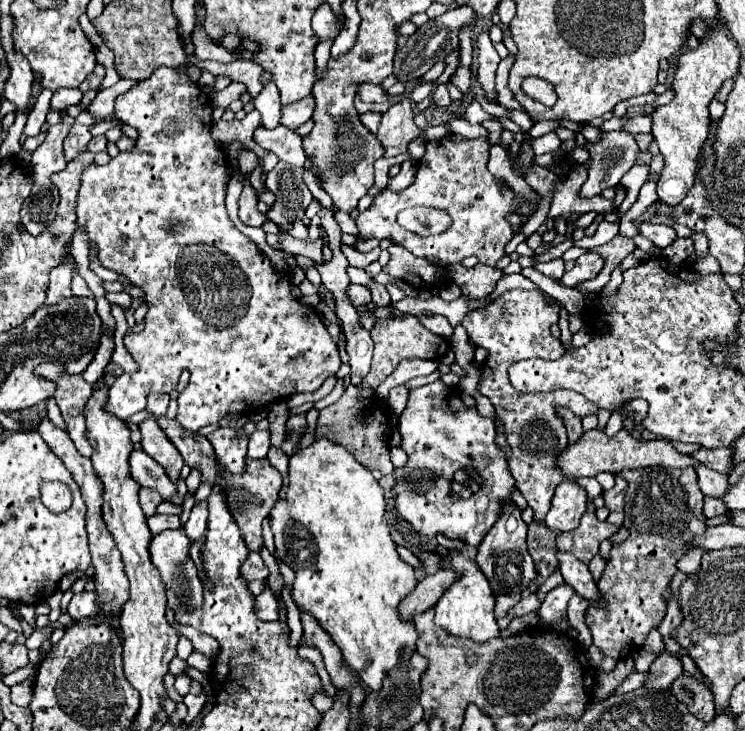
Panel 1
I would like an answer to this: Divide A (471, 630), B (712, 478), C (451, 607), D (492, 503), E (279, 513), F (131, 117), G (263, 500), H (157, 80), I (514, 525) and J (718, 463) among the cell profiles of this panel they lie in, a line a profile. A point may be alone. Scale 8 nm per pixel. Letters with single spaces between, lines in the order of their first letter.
A C
B
D
E
F H
G
I
J

